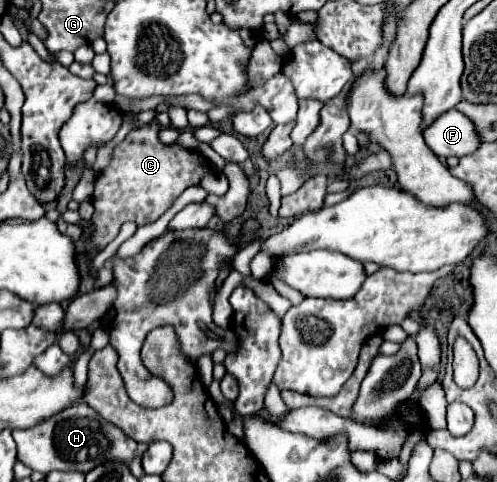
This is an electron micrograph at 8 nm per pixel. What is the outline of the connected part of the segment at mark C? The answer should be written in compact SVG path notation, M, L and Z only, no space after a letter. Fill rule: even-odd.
M156 121L136 127L128 137L114 147L112 159L104 171L96 177L92 205L94 205L94 237L96 247L106 247L120 231L122 223L134 221L136 225L146 225L156 221L174 199L188 187L200 185L202 177L212 173L212 165L206 157L194 149L182 145L166 145L158 139L160 125Z

